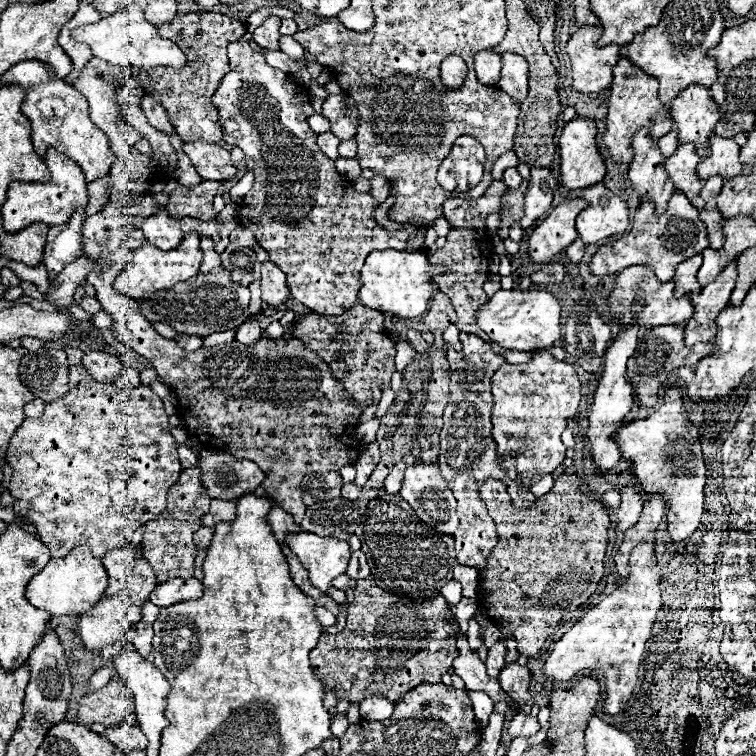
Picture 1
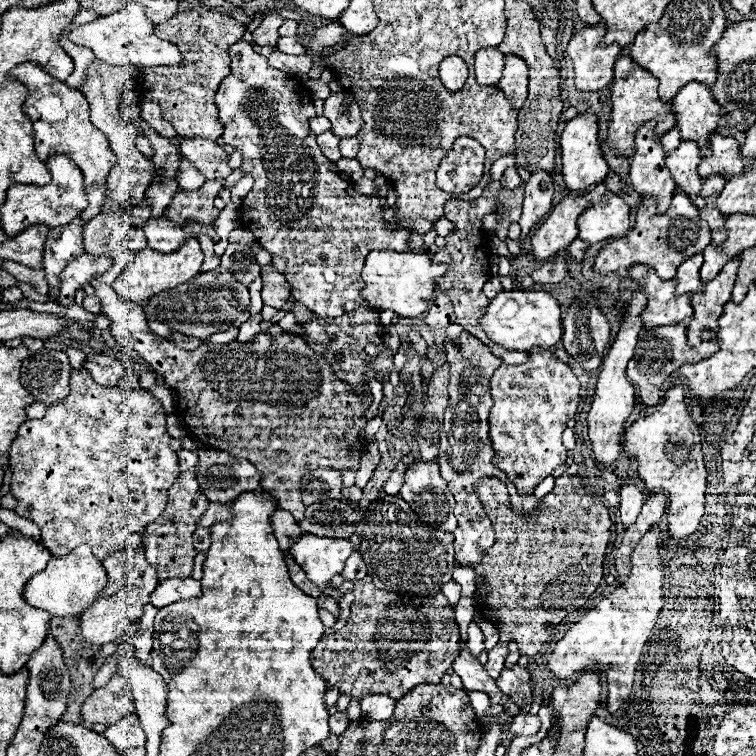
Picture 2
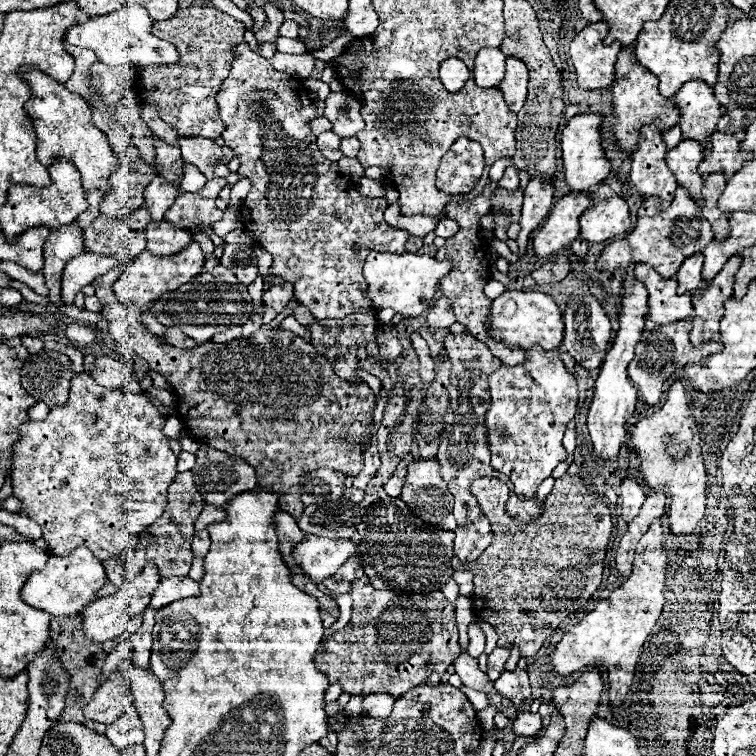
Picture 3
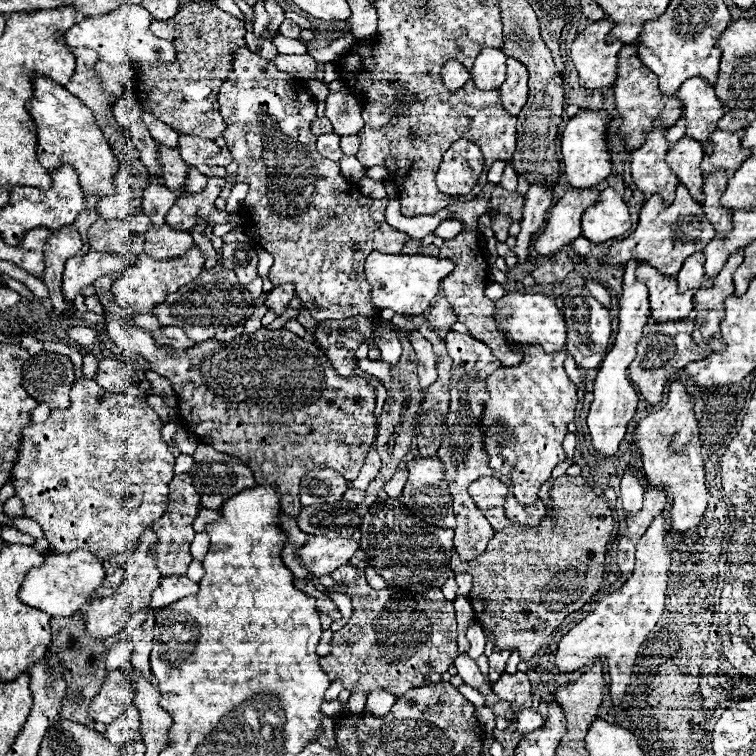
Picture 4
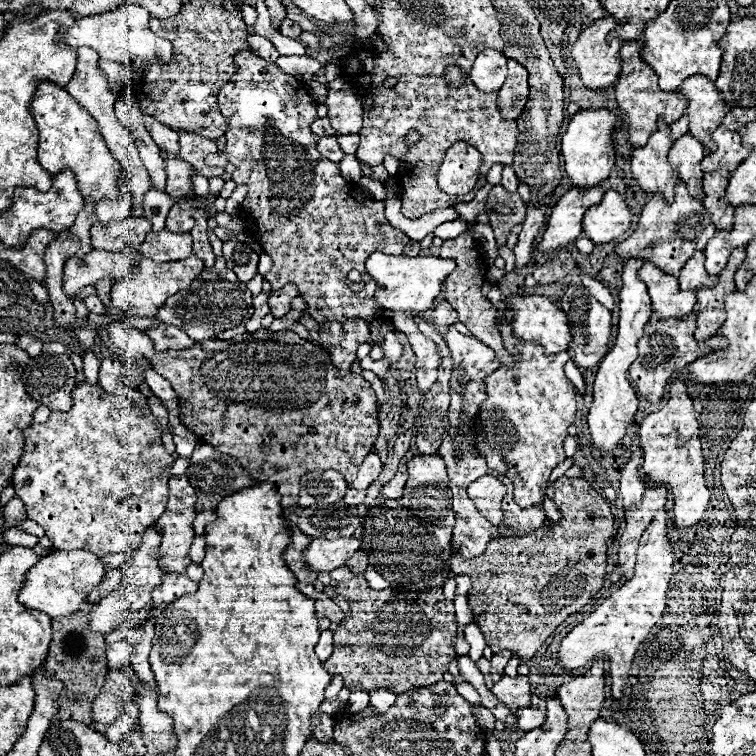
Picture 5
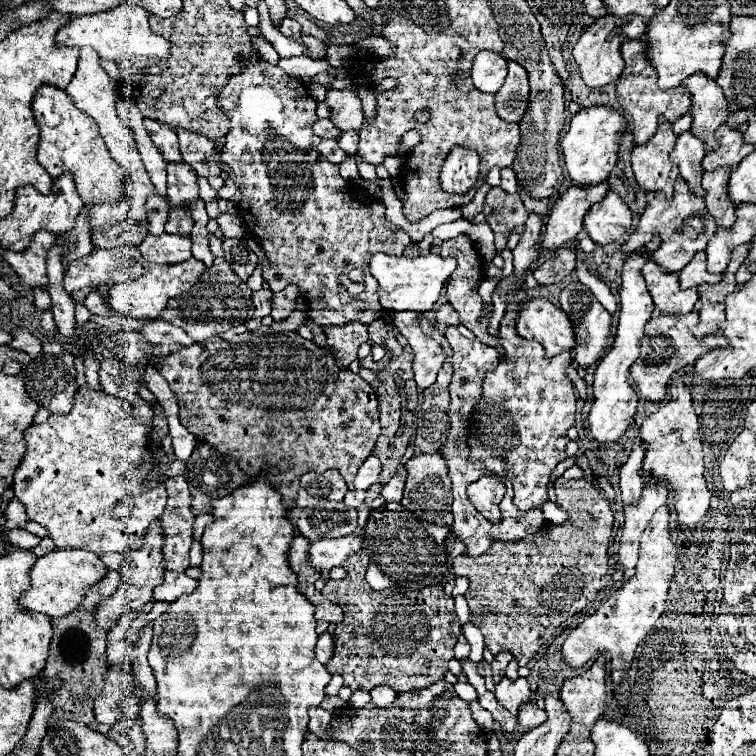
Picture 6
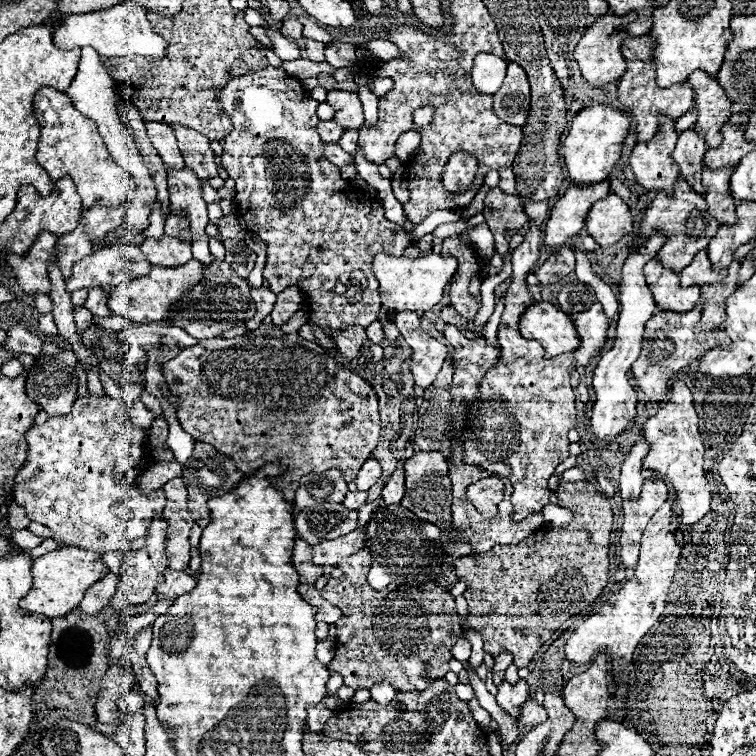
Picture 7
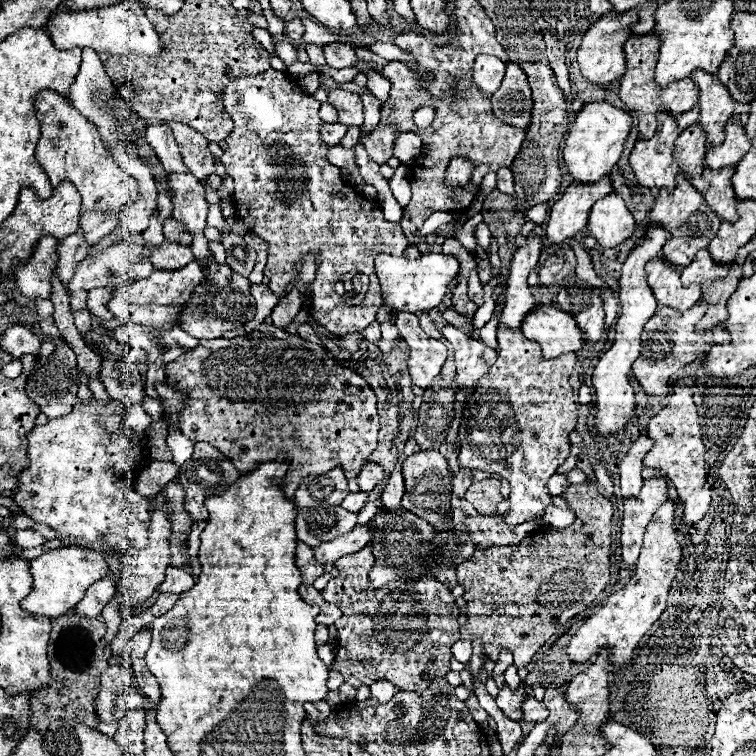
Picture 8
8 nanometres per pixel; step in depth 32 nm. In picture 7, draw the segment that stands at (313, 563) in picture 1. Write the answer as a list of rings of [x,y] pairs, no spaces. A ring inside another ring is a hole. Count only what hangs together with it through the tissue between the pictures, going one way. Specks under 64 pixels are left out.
[[[356,528],[354,532],[334,538],[334,540],[324,540],[316,546],[312,546],[312,556],[314,556],[314,564],[318,566],[336,566],[340,562],[340,558],[350,556],[352,552],[358,552],[360,548],[364,548],[368,536],[366,536],[366,528]]]

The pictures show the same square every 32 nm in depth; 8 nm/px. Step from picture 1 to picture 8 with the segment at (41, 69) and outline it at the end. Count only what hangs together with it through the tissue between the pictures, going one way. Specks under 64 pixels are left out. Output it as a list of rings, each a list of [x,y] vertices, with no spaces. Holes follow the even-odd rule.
[[[52,90],[38,94],[36,116],[42,124],[42,136],[36,146],[36,160],[44,168],[52,186],[70,180],[82,194],[82,212],[98,210],[104,214],[120,212],[138,200],[138,184],[128,172],[116,164],[112,154],[106,150],[96,126],[86,120],[68,100]]]

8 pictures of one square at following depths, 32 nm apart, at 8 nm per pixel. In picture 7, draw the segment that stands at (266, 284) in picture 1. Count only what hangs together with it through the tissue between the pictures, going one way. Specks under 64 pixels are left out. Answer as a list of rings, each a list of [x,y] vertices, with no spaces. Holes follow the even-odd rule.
[[[290,286],[284,292],[280,292],[278,300],[274,304],[274,310],[270,314],[274,326],[286,324],[300,310],[300,302],[302,302],[302,294],[300,294],[300,290],[296,286]]]

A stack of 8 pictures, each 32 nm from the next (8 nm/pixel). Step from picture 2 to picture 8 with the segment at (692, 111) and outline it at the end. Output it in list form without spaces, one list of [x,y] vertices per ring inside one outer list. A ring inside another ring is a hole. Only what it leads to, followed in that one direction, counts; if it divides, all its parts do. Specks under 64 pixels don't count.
[[[696,70],[690,76],[698,88],[700,88],[700,98],[698,104],[702,106],[700,110],[700,126],[708,134],[710,144],[722,144],[724,142],[724,126],[734,114],[734,100],[730,98],[728,88],[718,80],[716,74]]]

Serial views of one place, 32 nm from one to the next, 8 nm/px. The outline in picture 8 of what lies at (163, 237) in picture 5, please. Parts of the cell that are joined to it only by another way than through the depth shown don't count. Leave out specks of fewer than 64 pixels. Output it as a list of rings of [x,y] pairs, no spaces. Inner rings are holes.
[[[164,240],[158,250],[150,250],[150,248],[144,248],[144,250],[150,254],[154,268],[160,268],[160,270],[180,270],[186,264],[196,260],[188,246],[180,246],[168,240]]]

